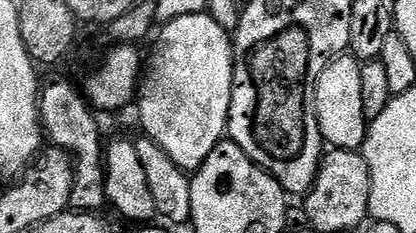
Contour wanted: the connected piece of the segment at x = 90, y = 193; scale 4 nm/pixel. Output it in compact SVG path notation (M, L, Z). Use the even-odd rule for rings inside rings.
M54 79L51 83L43 82L38 92L38 121L40 131L46 135L51 144L59 147L61 151L69 153L74 160L74 184L70 194L70 207L75 211L92 211L95 213L103 210L106 203L106 178L104 172L104 147L103 139L98 132L98 119L95 108L86 102L81 94L74 92L74 87L66 79Z

